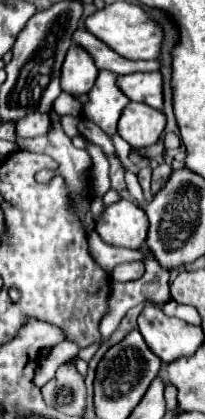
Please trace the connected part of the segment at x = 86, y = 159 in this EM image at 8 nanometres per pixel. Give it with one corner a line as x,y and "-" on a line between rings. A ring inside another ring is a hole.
50,111
48,115
50,115
50,123
54,123
54,127
50,127
50,135
26,139
16,137
18,147
36,153
42,151
52,159
56,159
60,165
58,173
62,173
62,177
72,187
72,191
82,191
84,187
82,173
86,171
86,167
92,165
92,159
84,149
76,149
72,145
70,137
62,131
60,115
56,111

